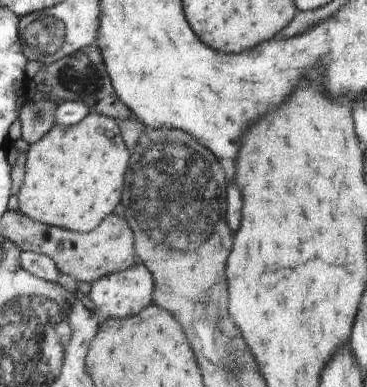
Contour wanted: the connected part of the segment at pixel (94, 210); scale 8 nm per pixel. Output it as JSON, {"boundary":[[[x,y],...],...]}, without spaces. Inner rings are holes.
{"boundary":[[[90,111],[79,123],[71,124],[70,126],[54,124],[39,141],[27,145],[26,148],[26,172],[23,184],[17,194],[18,210],[23,212],[23,215],[29,216],[31,219],[47,224],[48,226],[67,228],[68,230],[76,232],[88,232],[93,231],[99,223],[103,222],[104,219],[109,216],[109,213],[113,213],[113,209],[119,205],[121,193],[123,193],[123,184],[125,183],[125,172],[127,171],[129,163],[129,151],[127,151],[127,147],[125,147],[125,143],[123,143],[123,139],[121,139],[119,125],[117,125],[117,121],[112,117]]]}

